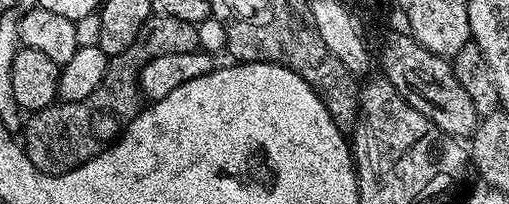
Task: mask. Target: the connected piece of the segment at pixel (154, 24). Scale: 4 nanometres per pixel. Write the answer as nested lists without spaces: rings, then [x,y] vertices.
[[[152,16],[145,22],[140,31],[140,37],[133,42],[122,54],[111,57],[108,62],[108,72],[102,78],[98,90],[90,94],[90,98],[78,102],[55,102],[40,111],[33,111],[27,117],[23,125],[24,136],[22,143],[24,151],[28,153],[30,162],[43,172],[49,172],[52,176],[59,176],[61,172],[69,172],[86,162],[90,162],[98,154],[102,154],[123,133],[129,122],[141,111],[142,97],[140,94],[140,72],[155,56],[161,56],[167,52],[195,52],[200,48],[197,25],[190,22],[182,22],[178,18],[166,18],[165,16]]]

